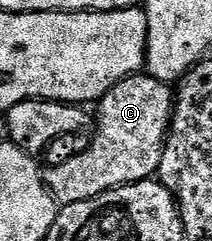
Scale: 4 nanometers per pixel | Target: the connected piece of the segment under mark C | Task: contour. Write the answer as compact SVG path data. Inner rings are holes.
M133 74L113 84L98 101L96 137L88 148L43 173L44 187L57 205L94 198L98 194L147 180L157 169L166 131L172 119L174 92L165 81L147 74Z

